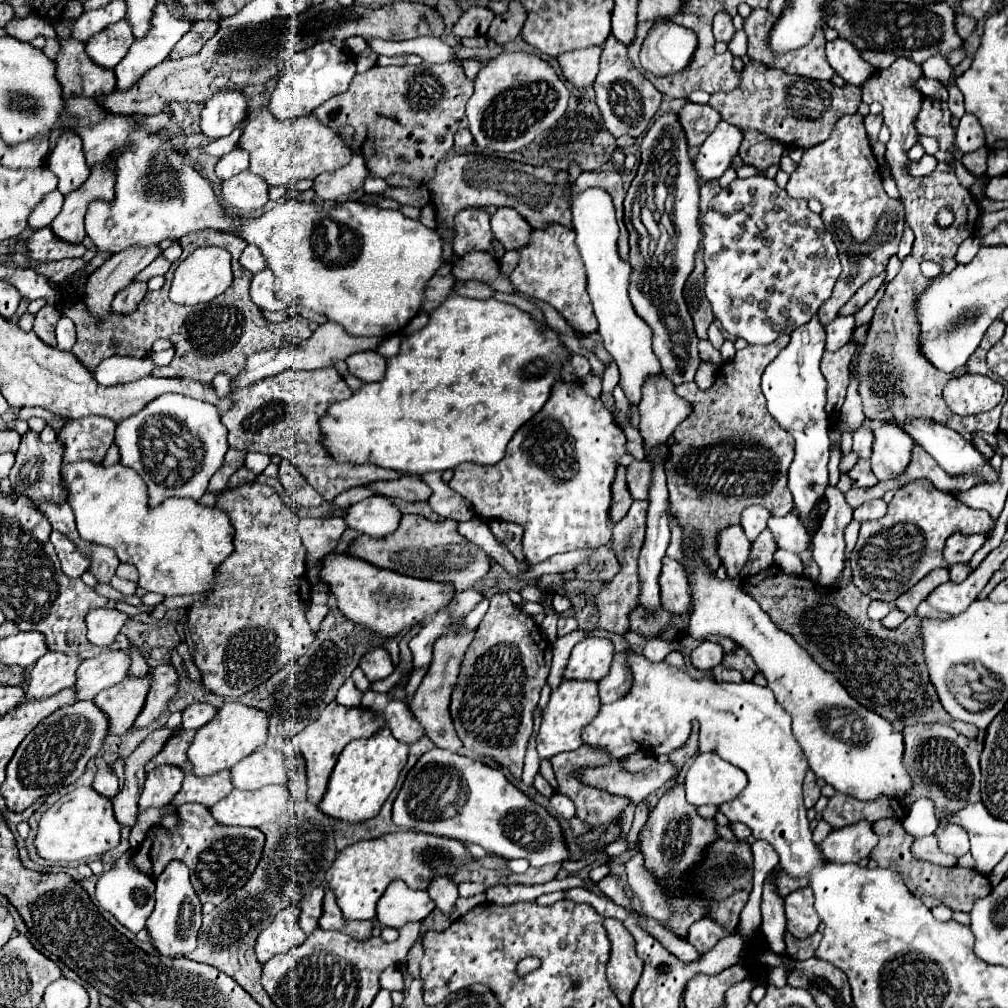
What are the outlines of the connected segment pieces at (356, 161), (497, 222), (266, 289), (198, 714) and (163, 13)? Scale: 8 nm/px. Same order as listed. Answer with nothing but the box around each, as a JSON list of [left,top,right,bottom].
[[315,154,367,202],[491,208,533,250],[251,268,287,310],[183,704,217,730],[115,4,193,88]]

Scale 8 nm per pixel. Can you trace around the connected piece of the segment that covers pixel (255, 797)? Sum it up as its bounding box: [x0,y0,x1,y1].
[211,786,289,828]

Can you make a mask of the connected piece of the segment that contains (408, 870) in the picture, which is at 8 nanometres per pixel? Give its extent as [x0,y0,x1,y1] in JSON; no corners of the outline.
[325,830,467,920]

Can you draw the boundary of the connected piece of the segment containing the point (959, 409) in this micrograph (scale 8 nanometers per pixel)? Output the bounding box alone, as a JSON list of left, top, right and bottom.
[943,374,1003,416]

